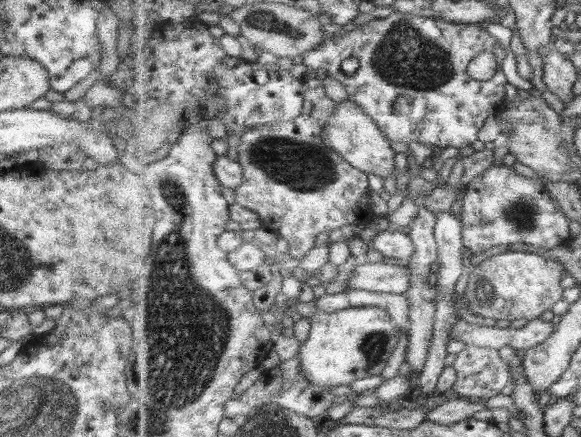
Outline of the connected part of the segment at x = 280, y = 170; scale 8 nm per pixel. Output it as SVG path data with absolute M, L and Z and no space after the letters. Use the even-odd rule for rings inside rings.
M313 76L304 78L304 110L297 119L275 121L248 129L242 136L238 150L238 163L244 169L244 181L235 189L235 202L260 215L263 227L278 234L287 242L286 255L303 261L303 257L315 247L321 233L331 233L343 225L369 225L376 217L369 201L367 173L357 169L337 151L326 144L323 131L334 115L336 103L325 95L323 80Z

